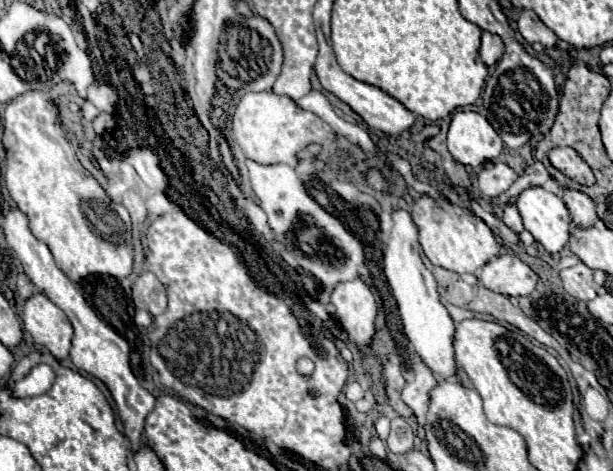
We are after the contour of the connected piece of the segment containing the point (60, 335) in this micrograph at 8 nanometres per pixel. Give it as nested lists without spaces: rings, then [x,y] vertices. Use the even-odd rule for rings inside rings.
[[[36,293],[24,303],[22,321],[32,339],[46,345],[54,359],[64,361],[68,357],[72,325],[64,311],[58,309],[44,293]]]

